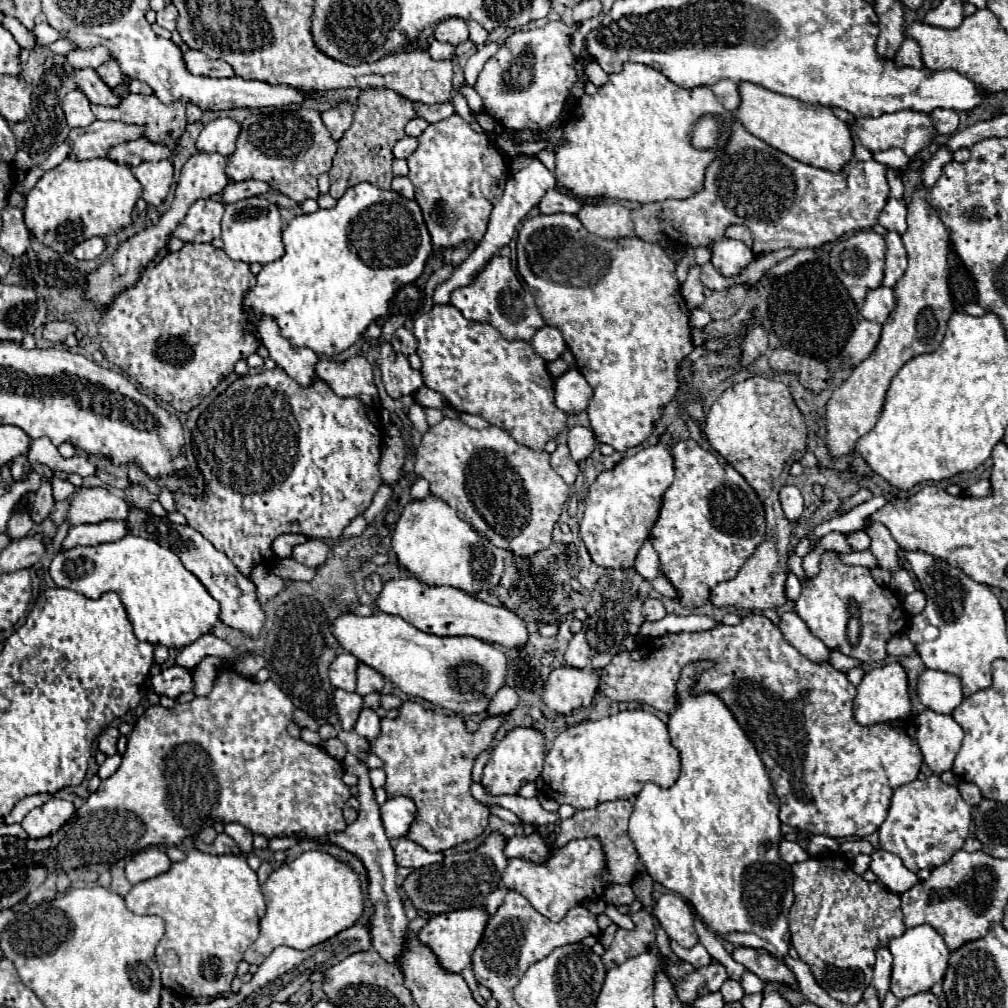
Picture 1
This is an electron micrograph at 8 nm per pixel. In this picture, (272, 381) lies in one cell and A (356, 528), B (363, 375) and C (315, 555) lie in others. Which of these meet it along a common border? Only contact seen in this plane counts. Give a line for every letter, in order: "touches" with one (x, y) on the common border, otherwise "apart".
A: touches (348, 524)
B: touches (343, 396)
C: touches (316, 538)

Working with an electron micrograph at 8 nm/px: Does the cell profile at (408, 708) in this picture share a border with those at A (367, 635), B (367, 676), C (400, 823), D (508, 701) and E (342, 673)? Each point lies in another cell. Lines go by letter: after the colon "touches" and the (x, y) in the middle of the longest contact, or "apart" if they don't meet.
A: touches (455, 713)
B: apart
C: touches (414, 804)
D: touches (496, 714)
E: apart

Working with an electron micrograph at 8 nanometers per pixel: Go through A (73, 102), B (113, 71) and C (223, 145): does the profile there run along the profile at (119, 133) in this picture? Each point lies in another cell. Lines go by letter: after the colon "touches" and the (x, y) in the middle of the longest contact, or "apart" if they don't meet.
A: touches (83, 126)
B: apart
C: apart

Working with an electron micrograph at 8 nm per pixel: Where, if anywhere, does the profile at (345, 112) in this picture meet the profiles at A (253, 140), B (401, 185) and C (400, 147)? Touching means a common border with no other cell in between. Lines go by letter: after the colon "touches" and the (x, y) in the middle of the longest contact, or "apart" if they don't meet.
A: touches (326, 128)
B: apart
C: apart

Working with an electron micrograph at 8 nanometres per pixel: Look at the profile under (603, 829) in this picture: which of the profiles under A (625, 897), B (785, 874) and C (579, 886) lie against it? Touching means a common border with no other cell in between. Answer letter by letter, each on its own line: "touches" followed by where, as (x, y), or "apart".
A: touches (618, 884)
B: touches (630, 837)
C: touches (602, 852)

